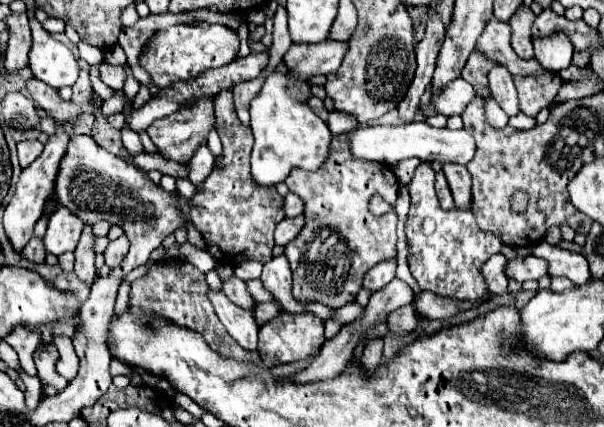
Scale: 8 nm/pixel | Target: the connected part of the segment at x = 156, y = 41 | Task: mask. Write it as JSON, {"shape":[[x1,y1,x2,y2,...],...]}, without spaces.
{"shape":[[208,22,200,24,178,24,166,32,158,32,150,38,148,50,140,58,140,66,150,74,158,88,166,88,176,80,188,80,202,74,208,68,218,68,232,62,238,54,240,40,236,30,228,26,212,26]]}

